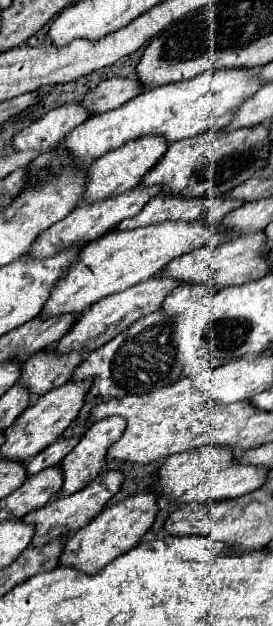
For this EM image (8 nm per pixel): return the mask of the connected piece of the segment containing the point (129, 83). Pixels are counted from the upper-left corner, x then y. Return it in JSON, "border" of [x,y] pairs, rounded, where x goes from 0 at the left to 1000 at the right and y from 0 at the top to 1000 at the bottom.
{"border":[[[407,125],[407,128],[377,128],[348,144],[311,150],[311,157],[289,166],[311,169],[311,176],[326,176],[333,182],[363,182],[363,179],[392,179],[451,169],[509,147],[516,147],[516,137],[502,128]]]}

